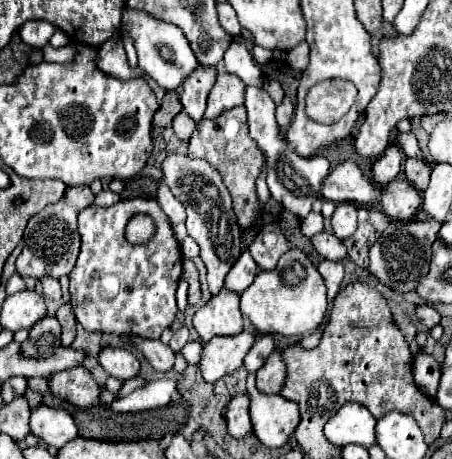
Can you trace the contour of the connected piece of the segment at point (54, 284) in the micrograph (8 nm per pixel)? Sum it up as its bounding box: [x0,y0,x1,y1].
[40,276,62,300]

